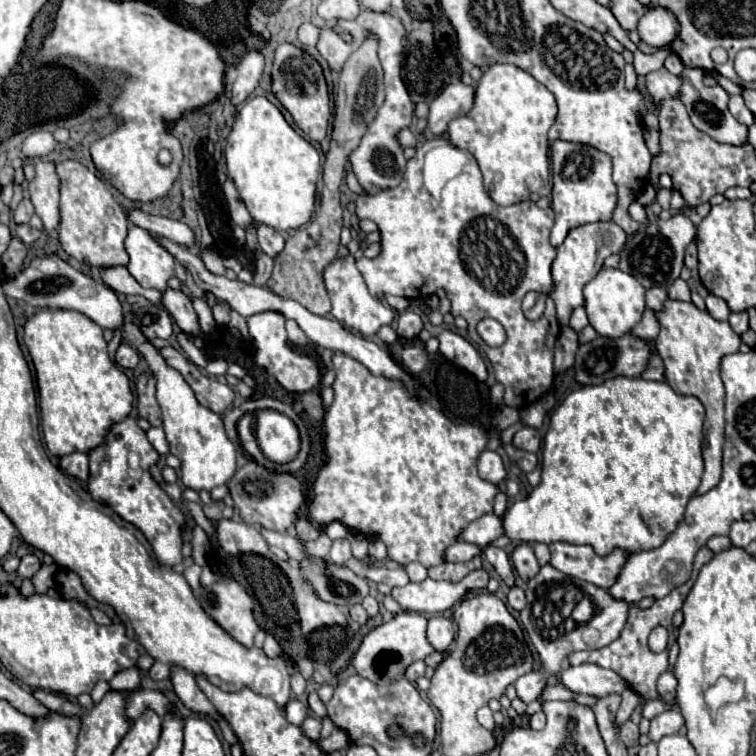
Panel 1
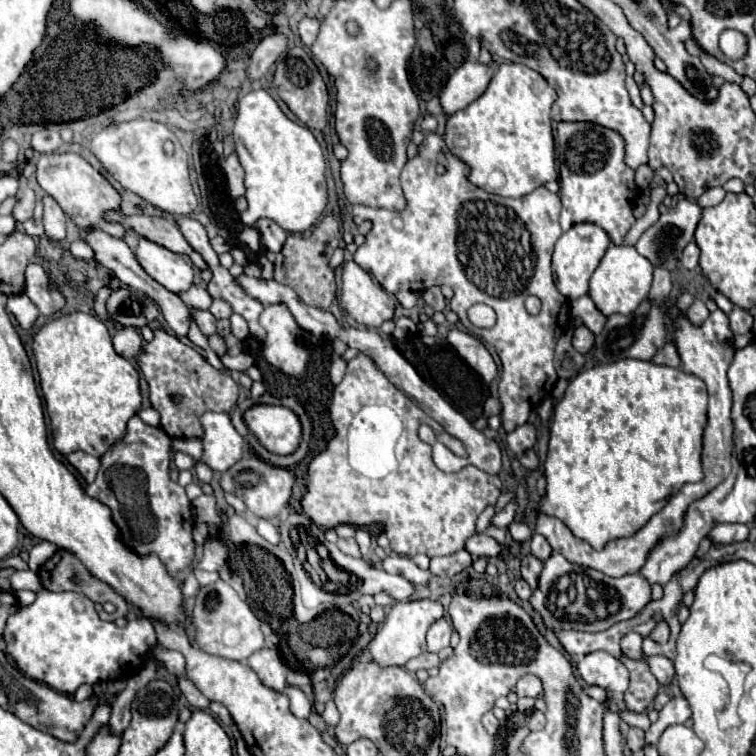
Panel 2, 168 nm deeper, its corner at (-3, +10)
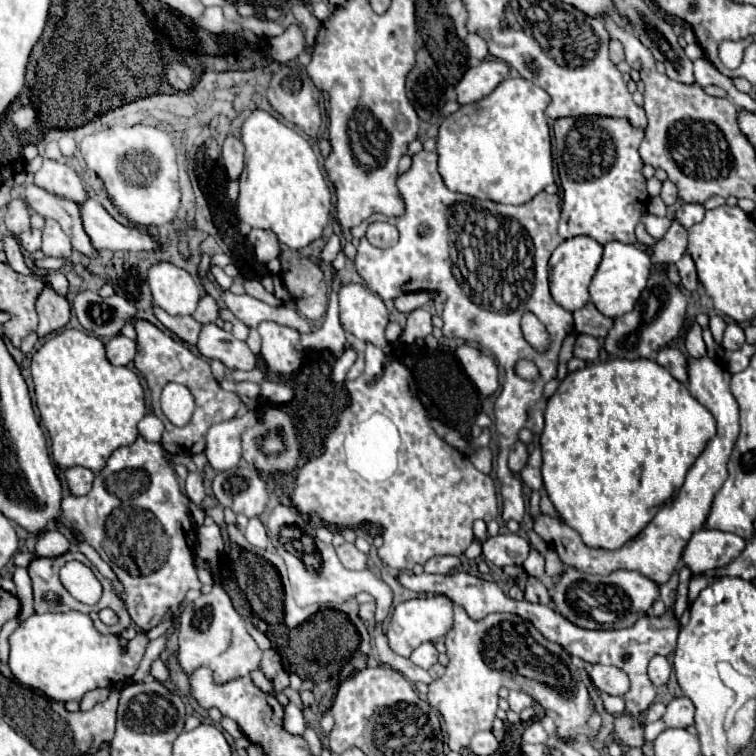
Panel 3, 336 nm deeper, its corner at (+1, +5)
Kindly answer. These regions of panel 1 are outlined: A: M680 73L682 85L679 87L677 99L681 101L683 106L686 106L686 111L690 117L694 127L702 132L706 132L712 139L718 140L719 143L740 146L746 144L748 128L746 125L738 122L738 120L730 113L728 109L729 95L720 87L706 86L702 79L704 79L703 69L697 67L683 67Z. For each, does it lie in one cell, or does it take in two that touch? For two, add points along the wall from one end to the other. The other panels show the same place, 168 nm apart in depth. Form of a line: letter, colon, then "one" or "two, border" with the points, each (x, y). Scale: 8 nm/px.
A: one

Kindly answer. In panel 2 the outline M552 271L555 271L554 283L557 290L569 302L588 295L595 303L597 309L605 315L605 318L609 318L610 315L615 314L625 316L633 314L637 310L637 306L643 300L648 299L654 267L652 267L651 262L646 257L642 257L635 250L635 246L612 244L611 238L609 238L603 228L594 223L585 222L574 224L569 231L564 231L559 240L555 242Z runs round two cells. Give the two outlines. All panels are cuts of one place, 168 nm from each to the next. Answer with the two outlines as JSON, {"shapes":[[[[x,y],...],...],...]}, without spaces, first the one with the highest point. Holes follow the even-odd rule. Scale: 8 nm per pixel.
{"shapes":[[[[588,222],[574,224],[569,231],[564,231],[559,240],[555,242],[552,270],[555,271],[554,283],[559,293],[569,302],[588,295],[590,278],[599,266],[610,244],[612,244],[611,238],[605,230],[599,225]]],[[[610,244],[599,266],[590,278],[588,297],[593,300],[595,306],[605,318],[610,315],[629,315],[637,310],[637,306],[645,299],[651,288],[654,267],[651,262],[642,257],[635,250],[635,246]]]]}

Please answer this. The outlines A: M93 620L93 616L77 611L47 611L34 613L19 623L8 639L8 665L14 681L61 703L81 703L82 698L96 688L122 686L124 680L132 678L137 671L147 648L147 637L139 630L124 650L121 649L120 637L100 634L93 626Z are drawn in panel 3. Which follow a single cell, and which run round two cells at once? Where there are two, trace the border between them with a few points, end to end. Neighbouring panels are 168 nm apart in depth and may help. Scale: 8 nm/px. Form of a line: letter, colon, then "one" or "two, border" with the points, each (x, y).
A: one

